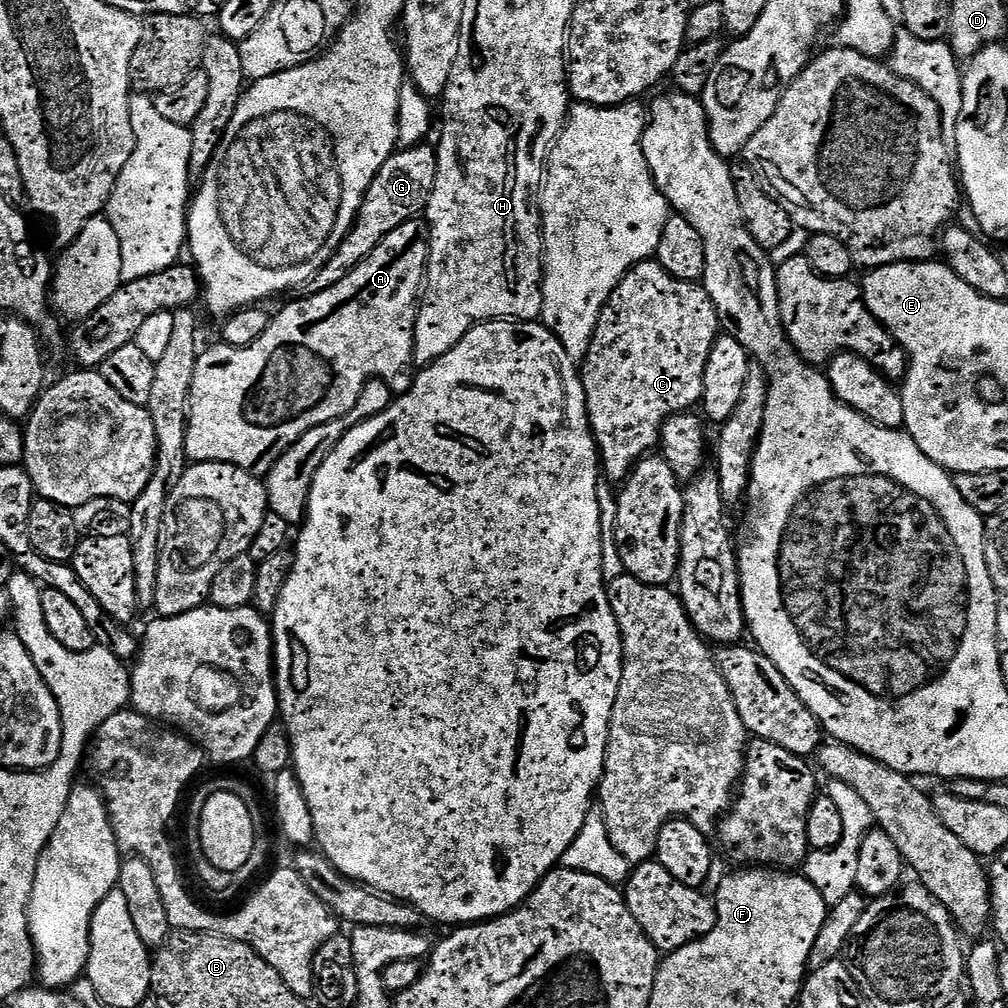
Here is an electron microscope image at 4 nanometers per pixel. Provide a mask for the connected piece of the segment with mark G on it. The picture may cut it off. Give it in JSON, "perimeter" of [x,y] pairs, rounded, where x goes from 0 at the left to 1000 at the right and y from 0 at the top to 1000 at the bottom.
{"perimeter":[[[418,141],[411,147],[398,146],[390,151],[367,181],[361,199],[353,209],[353,218],[349,221],[349,226],[341,234],[340,240],[333,245],[333,250],[306,279],[305,289],[317,290],[321,286],[331,284],[331,280],[343,276],[345,269],[355,264],[355,260],[359,260],[359,256],[367,252],[367,248],[371,248],[371,244],[375,244],[375,240],[383,236],[387,228],[399,224],[399,220],[416,215],[424,203],[432,180],[433,149],[428,142],[425,144],[425,141]]]}

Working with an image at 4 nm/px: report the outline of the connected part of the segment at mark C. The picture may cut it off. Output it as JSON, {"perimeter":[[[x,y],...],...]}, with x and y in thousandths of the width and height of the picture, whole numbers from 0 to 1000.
{"perimeter":[[[650,257],[638,258],[637,261],[630,262],[611,281],[611,287],[605,292],[605,296],[600,300],[599,306],[595,310],[587,337],[583,341],[583,349],[579,352],[577,358],[579,366],[575,369],[575,377],[579,380],[579,401],[583,404],[583,421],[587,424],[587,433],[591,436],[592,446],[595,447],[595,457],[593,457],[593,460],[602,475],[604,472],[605,475],[612,476],[612,478],[622,476],[624,468],[656,439],[655,431],[658,427],[658,421],[666,413],[682,410],[695,400],[698,391],[700,359],[702,358],[704,347],[710,342],[710,335],[714,328],[714,317],[710,314],[710,305],[704,300],[701,288],[693,281],[686,278],[669,276],[656,262],[652,262]]]}

